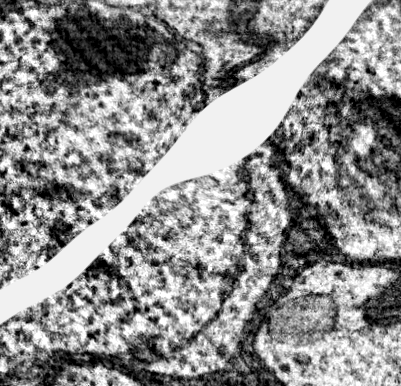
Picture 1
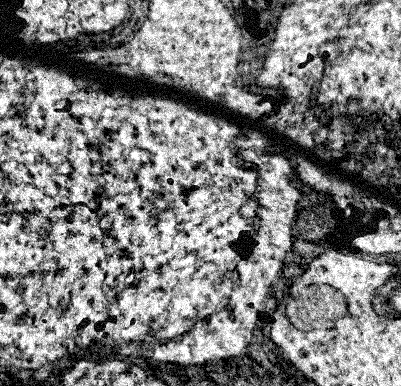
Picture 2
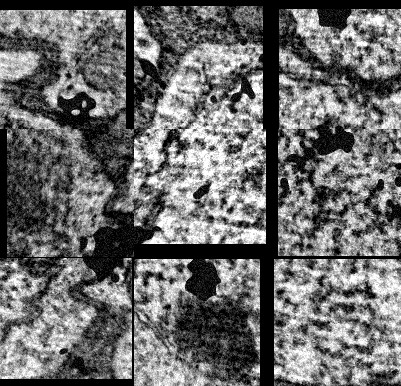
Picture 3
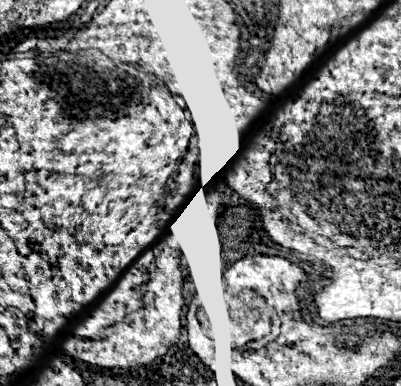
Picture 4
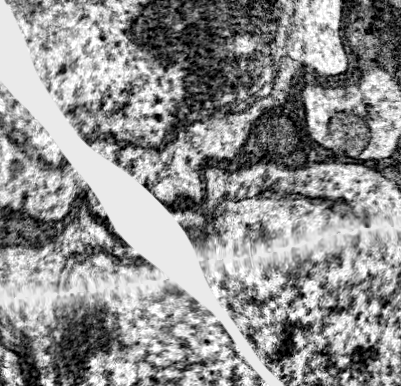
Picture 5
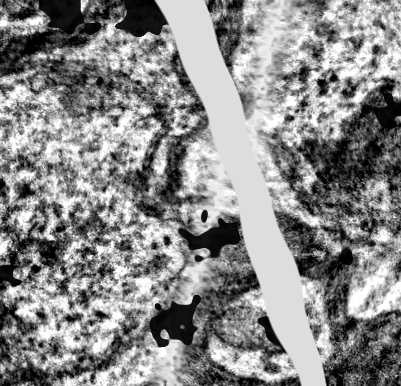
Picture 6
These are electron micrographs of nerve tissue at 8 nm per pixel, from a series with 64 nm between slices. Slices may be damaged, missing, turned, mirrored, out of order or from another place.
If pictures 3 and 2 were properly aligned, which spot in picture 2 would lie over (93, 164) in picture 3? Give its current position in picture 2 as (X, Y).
(324, 202)

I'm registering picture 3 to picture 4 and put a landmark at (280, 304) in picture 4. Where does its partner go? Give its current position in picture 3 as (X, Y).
(78, 65)

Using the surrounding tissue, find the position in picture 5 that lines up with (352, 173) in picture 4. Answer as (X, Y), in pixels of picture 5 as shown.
(201, 24)

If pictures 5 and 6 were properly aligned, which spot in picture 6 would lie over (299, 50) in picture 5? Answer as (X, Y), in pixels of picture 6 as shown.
(383, 258)

